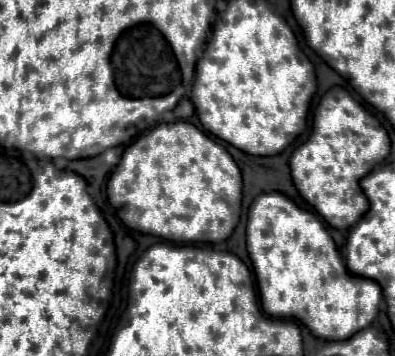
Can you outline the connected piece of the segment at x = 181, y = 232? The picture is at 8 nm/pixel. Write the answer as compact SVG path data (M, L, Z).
M160 123L126 147L121 163L107 181L107 197L109 203L117 207L121 221L135 231L151 233L175 243L225 241L233 233L233 225L239 221L237 213L241 201L241 173L229 151L193 123Z

